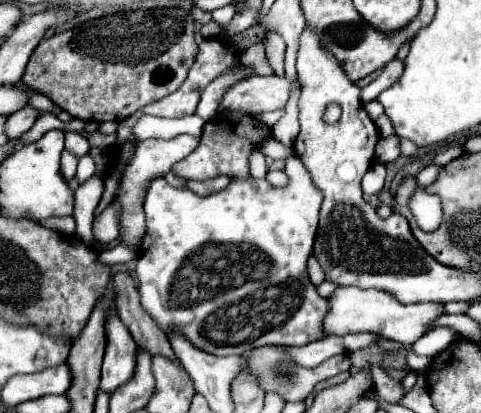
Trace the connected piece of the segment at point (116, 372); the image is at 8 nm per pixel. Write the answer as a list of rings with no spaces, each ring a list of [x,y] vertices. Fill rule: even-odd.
[[[114,312],[106,314],[104,328],[106,328],[106,354],[102,364],[100,390],[114,392],[120,384],[128,382],[134,374],[136,342]]]

